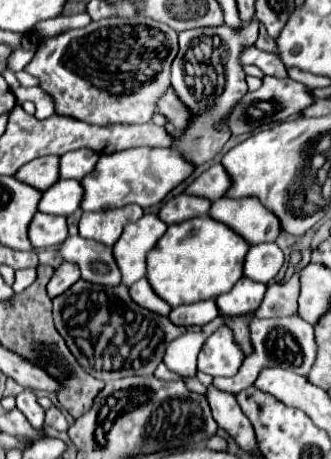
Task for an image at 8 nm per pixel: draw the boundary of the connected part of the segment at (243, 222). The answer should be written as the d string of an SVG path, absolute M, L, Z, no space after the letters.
M220 198L212 202L208 212L214 220L228 224L238 236L244 236L248 244L274 242L280 234L278 218L268 212L256 198Z

